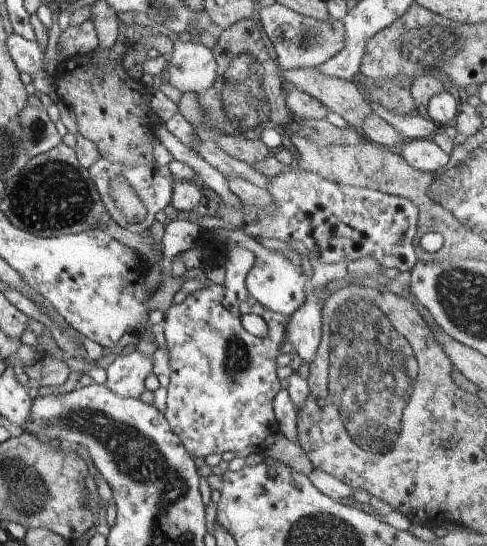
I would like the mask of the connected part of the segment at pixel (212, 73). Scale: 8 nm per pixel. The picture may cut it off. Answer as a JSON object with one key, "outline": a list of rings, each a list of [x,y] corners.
{"outline":[[[173,43],[172,58],[164,74],[168,84],[182,93],[204,92],[216,80],[217,62],[213,49],[203,43]]]}

